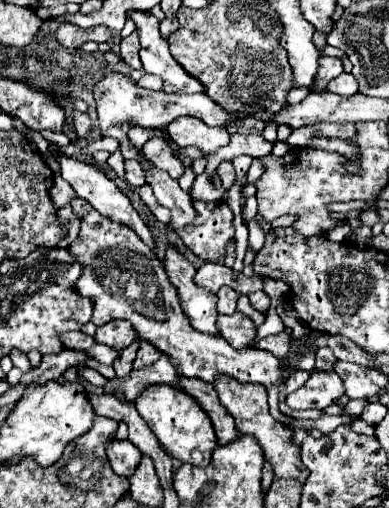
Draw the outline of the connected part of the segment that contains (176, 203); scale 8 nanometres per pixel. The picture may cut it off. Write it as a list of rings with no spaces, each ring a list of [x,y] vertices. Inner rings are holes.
[[[156,166],[146,170],[144,174],[146,174],[146,184],[152,186],[158,202],[172,212],[170,224],[174,228],[182,228],[186,224],[190,224],[194,220],[192,198],[178,186],[178,182],[174,178],[170,178],[170,174],[166,174],[164,170],[160,170]]]

